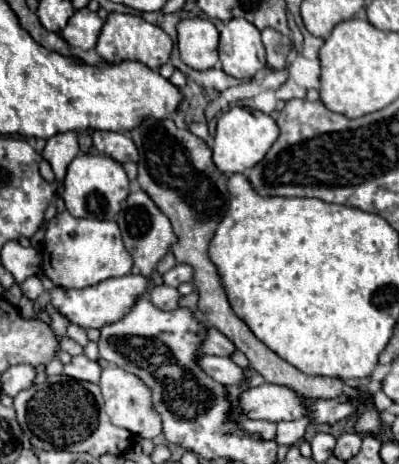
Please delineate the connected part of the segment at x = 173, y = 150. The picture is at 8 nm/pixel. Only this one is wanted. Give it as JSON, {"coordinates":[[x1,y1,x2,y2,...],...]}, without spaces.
{"coordinates":[[151,117,143,119,135,129,129,131,133,143,139,149,139,175,137,181,141,189,155,201,155,205,169,217,175,235,179,241,171,247,175,259,179,263,187,263,195,271,195,287,199,291,199,311,207,317,209,325,219,329,225,337,229,337,239,351,245,353,249,359,249,365,261,373,269,383,283,385,293,389,299,397,305,399,335,399,335,397,347,397,351,401,361,401,365,407,359,411,359,419,355,421,355,431,361,435,379,435,381,433,381,413,373,407,371,399,363,399,361,391,347,385,341,379,331,377,311,377,301,373,297,367,289,365,285,359,281,359,277,353,273,353,265,343,261,343,253,331,235,315,227,301,227,293,221,285,221,277,211,263,207,255,209,241,213,239,213,233,223,219,223,215,229,209,229,193,225,185,225,177,217,171,215,163,211,161,211,149,207,143,199,137,195,137,187,129,179,129,175,121,163,119,155,121]]}

